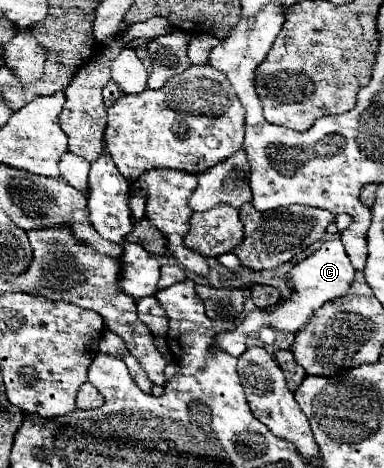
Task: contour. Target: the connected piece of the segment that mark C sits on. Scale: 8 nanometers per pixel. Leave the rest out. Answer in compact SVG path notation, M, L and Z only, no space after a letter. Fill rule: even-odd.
M339 239L323 243L313 255L299 261L289 271L289 279L293 281L293 289L295 289L295 295L289 299L289 303L279 303L271 309L251 311L249 315L245 315L245 319L241 321L241 325L235 331L225 331L225 333L217 335L217 347L231 353L233 357L239 357L247 349L247 345L245 345L247 333L259 331L265 325L271 325L275 331L285 333L285 335L297 333L309 321L309 317L315 309L319 309L327 301L333 301L337 297L341 297L343 293L347 293L347 289L353 283L353 275L355 275L355 269L353 269L353 265L351 265L345 249L343 249L343 243Z

